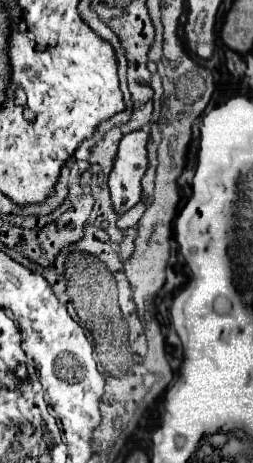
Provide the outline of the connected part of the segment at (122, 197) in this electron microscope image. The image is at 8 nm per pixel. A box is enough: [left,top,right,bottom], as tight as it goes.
[108,130,150,214]

